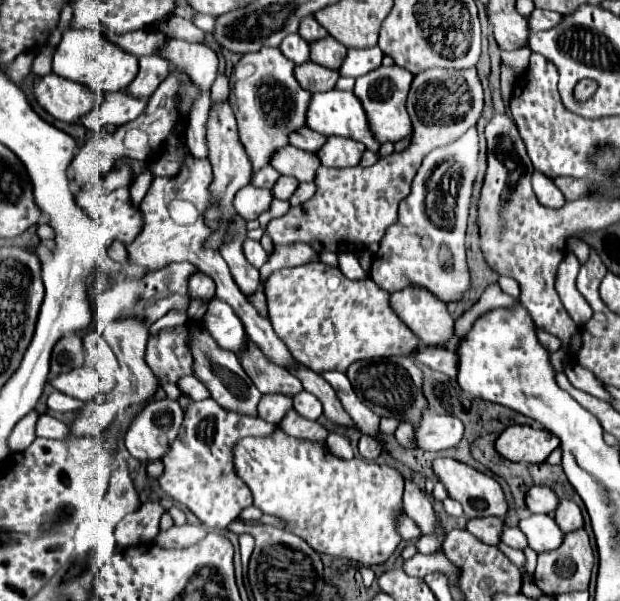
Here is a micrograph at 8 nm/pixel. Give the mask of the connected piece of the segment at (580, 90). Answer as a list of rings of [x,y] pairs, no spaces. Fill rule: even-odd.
[[[580,80],[574,88],[574,96],[586,96],[592,98],[596,92],[596,82],[594,80]]]

